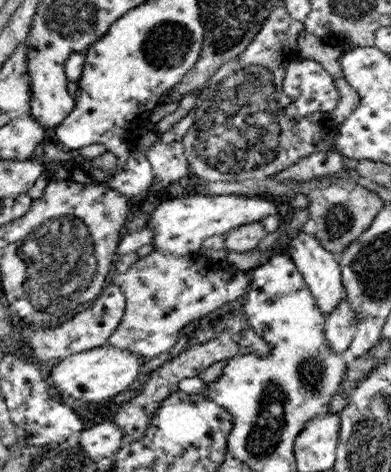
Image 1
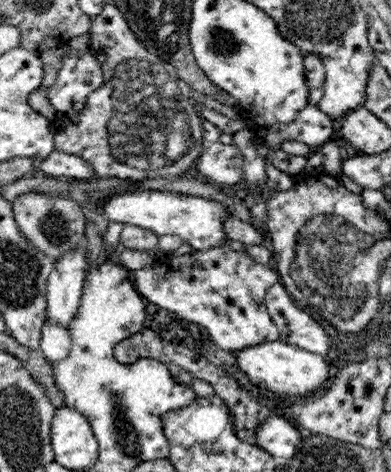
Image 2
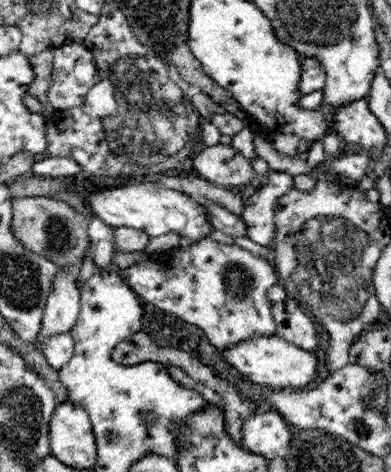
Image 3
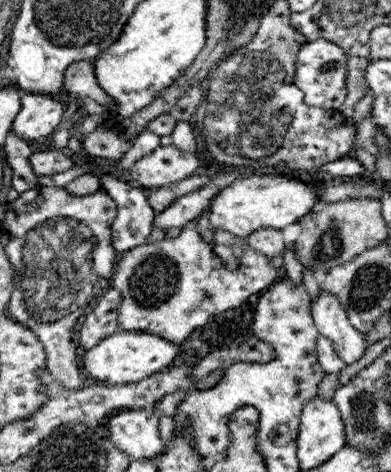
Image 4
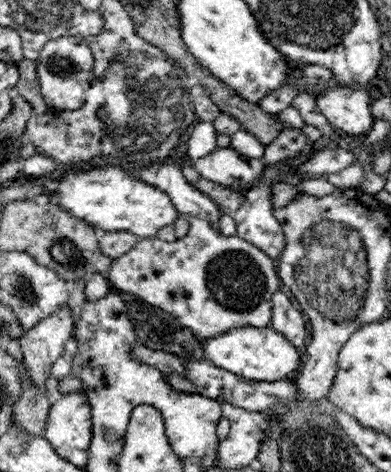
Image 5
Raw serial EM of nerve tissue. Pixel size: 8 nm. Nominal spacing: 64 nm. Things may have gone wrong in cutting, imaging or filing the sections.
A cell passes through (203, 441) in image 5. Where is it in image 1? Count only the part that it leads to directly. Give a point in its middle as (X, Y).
(271, 398)

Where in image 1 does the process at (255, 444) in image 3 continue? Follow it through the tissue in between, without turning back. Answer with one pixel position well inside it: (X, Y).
(104, 441)

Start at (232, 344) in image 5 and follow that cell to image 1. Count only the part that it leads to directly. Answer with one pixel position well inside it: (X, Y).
(96, 376)

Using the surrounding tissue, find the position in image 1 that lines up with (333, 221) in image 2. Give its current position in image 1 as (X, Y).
(57, 221)

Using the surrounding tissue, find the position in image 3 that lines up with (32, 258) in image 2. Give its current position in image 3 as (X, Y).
(32, 258)

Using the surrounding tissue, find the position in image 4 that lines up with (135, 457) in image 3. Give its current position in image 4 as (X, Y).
(255, 457)

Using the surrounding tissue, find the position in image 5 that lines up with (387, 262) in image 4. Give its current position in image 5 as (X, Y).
(3, 262)

